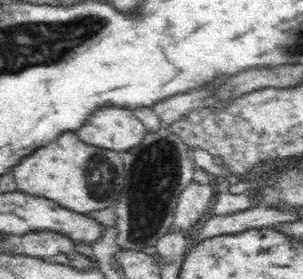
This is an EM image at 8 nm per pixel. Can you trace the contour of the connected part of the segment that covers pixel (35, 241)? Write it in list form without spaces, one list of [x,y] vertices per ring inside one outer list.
[[[40,231],[40,233],[32,232],[22,235],[20,243],[22,244],[22,254],[37,258],[52,257],[58,253],[68,255],[68,253],[74,252],[73,242],[54,231]]]

